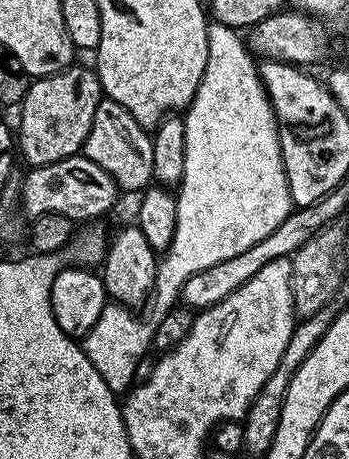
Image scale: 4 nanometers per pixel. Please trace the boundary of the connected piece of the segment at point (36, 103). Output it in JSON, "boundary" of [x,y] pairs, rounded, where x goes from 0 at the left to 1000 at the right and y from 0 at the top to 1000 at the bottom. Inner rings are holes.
{"boundary":[[[226,137],[203,139],[195,150],[175,150],[146,168],[115,168],[89,174],[63,227],[49,240],[52,281],[46,272],[46,325],[77,351],[77,362],[106,364],[160,355],[172,346],[195,346],[235,333],[235,314],[252,303],[252,285],[264,277],[264,251],[275,251],[275,233],[298,209],[292,183],[266,148],[244,150]]]}

